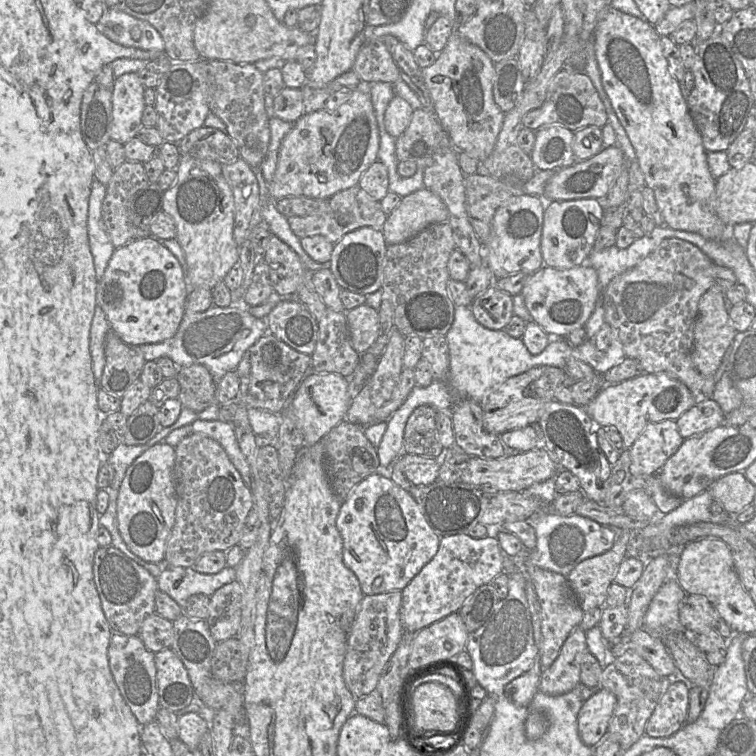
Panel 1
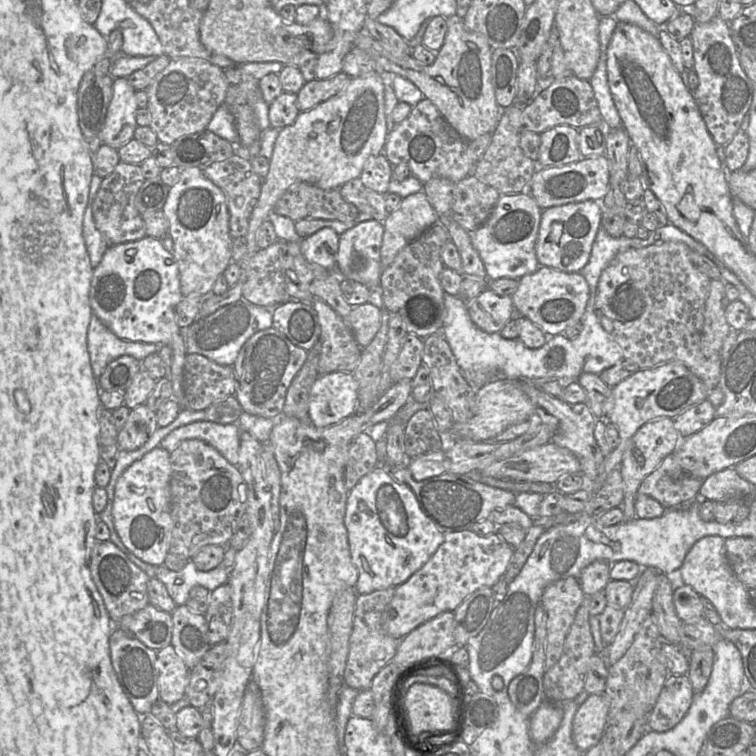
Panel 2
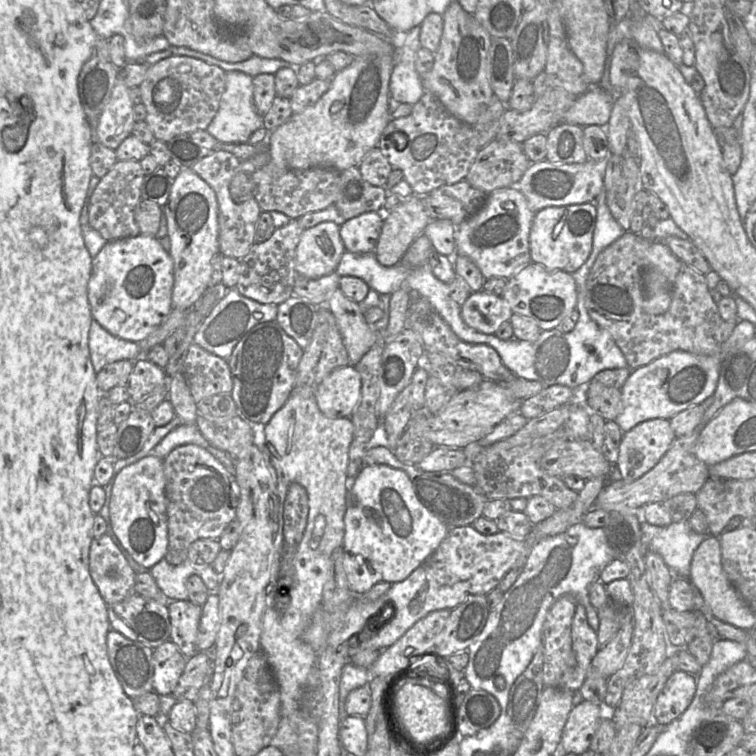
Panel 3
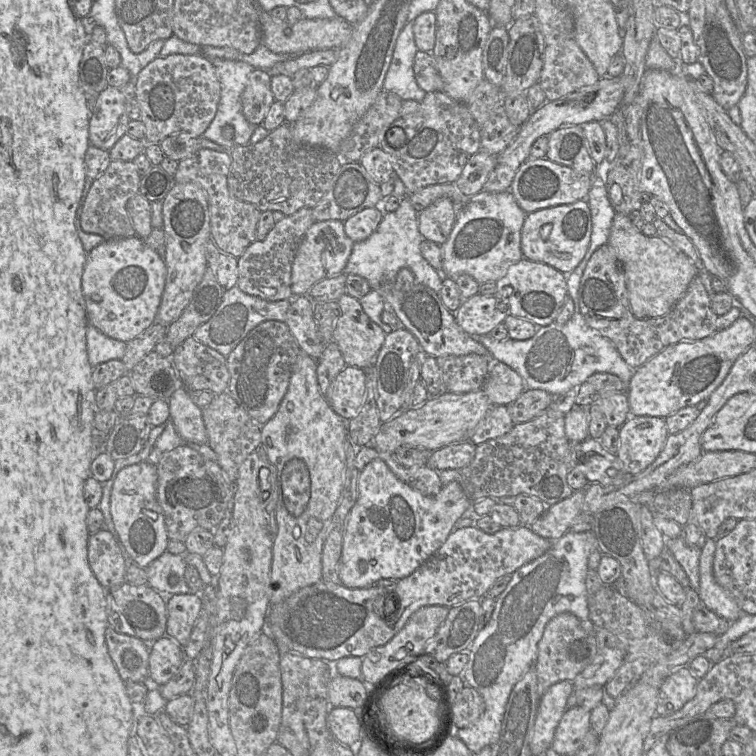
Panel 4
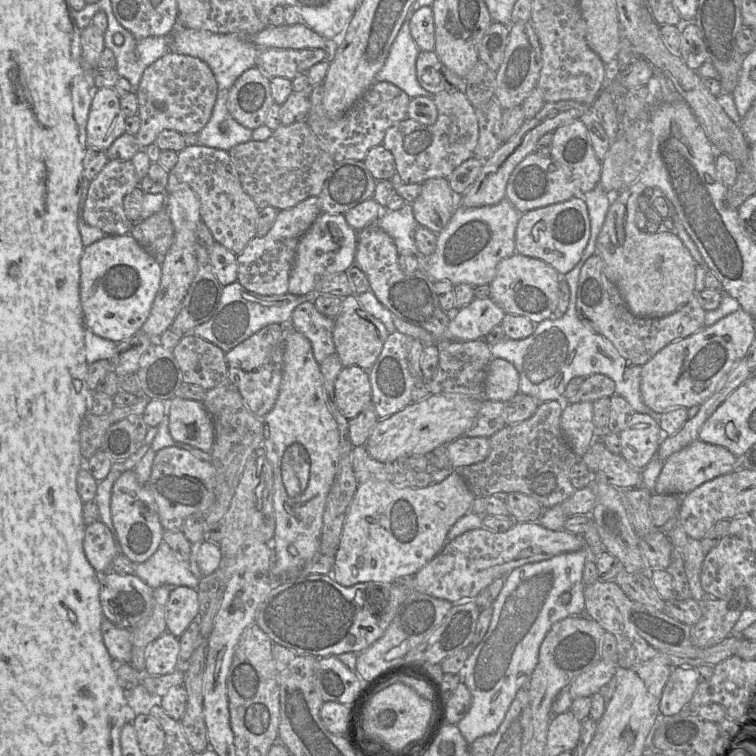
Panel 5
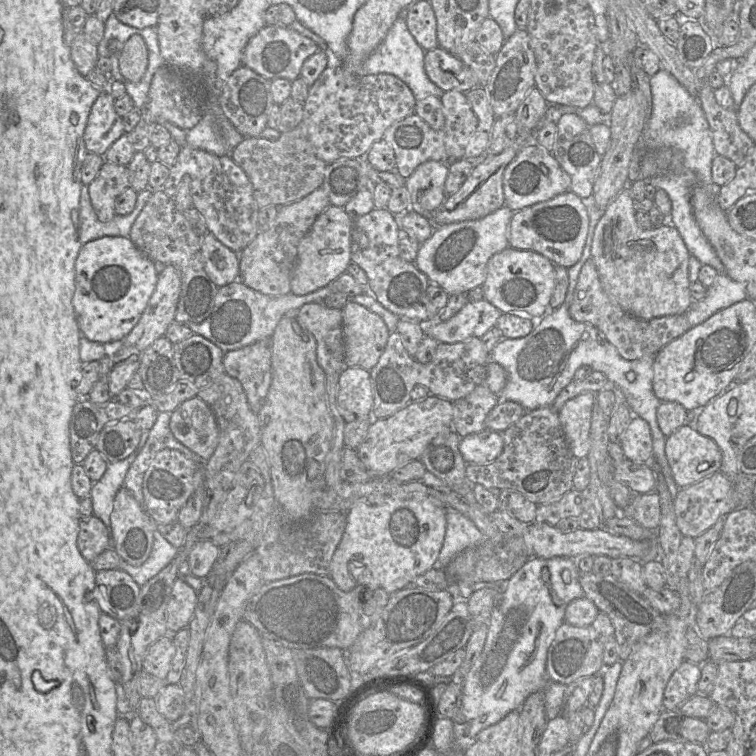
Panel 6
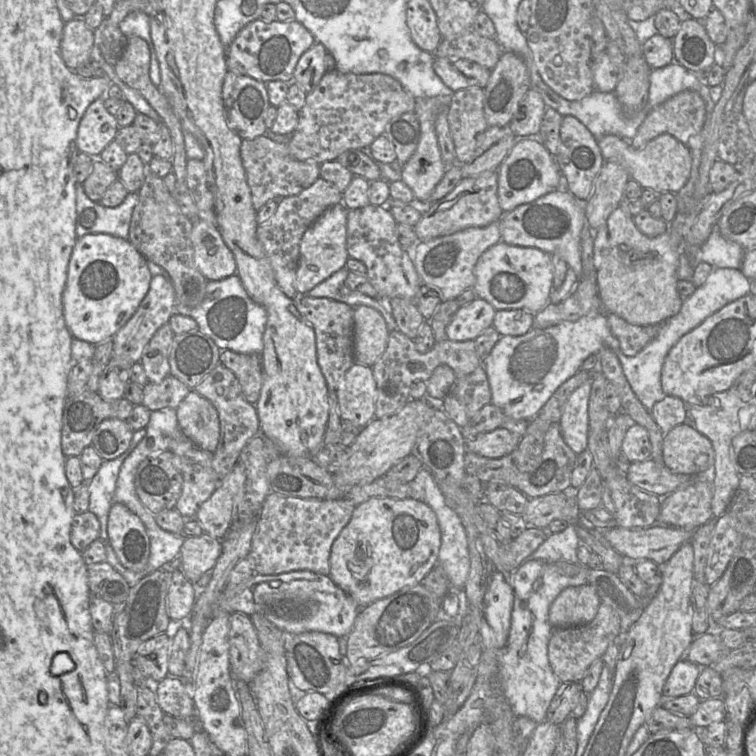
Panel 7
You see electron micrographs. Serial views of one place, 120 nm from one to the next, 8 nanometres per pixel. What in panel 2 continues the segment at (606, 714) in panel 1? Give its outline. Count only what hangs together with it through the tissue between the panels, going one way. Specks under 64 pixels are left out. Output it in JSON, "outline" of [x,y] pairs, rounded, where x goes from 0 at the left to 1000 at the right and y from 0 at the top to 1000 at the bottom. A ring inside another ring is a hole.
{"outline":[[[782,918],[765,935],[757,955],[757,976],[772,996],[791,984],[804,958],[806,925],[798,918]]]}

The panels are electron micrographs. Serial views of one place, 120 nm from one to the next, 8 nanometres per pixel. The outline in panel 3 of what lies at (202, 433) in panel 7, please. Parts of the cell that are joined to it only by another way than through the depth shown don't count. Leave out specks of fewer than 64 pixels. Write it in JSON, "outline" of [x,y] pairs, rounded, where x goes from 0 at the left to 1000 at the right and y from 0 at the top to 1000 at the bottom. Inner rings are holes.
{"outline":[[[241,492],[224,499],[222,526],[229,536],[230,544],[243,560],[254,561],[259,558],[262,544],[246,501]]]}

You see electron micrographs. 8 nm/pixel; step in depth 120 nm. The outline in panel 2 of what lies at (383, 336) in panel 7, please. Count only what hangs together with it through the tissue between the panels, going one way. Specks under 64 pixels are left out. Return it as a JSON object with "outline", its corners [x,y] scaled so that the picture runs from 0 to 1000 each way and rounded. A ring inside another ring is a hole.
{"outline":[[[439,358],[429,369],[414,370],[409,385],[414,394],[423,394],[430,398],[459,426],[466,405],[456,398],[451,388],[450,368],[444,358]]]}

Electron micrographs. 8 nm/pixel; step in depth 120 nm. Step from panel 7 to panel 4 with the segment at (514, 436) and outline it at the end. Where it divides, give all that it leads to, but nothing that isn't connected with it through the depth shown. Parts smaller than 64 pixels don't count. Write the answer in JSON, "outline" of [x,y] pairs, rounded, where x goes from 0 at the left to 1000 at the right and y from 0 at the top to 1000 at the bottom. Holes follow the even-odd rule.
{"outline":[[[623,583],[589,590],[569,601],[567,616],[578,624],[590,620],[610,622],[624,611],[628,595],[630,590]]]}

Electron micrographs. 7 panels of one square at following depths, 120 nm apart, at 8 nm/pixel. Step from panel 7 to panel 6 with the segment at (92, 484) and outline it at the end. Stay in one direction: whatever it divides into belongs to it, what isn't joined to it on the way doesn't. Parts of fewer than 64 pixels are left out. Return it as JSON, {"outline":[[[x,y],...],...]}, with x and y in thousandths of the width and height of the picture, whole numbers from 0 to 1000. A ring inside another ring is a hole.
{"outline":[[[189,569],[185,579],[185,585],[181,593],[173,599],[168,606],[155,610],[155,611],[146,611],[142,616],[142,620],[138,628],[134,631],[132,635],[124,638],[120,646],[119,657],[122,660],[123,667],[123,681],[130,684],[135,688],[139,696],[144,701],[146,713],[147,713],[147,724],[148,724],[148,708],[147,708],[147,693],[146,693],[146,681],[149,673],[149,665],[152,656],[157,647],[164,642],[164,635],[172,615],[176,612],[187,594],[190,591],[194,581],[197,577],[197,569]]]}

